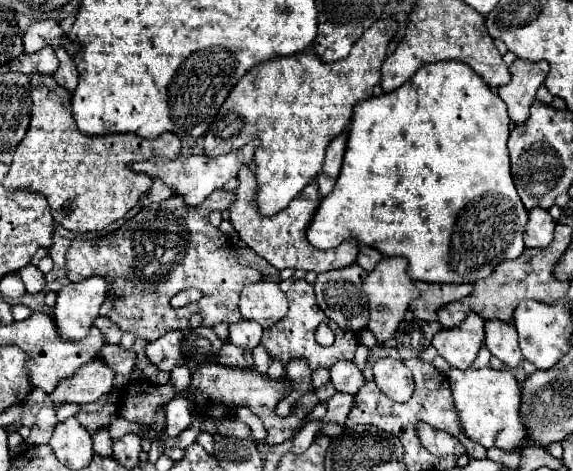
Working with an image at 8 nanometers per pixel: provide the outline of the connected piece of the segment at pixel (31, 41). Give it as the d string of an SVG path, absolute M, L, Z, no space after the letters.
M46 19L46 21L36 21L32 23L26 33L24 33L24 53L36 53L40 51L42 47L64 47L66 53L70 57L74 57L80 47L76 43L72 43L60 29L60 25L52 19Z

